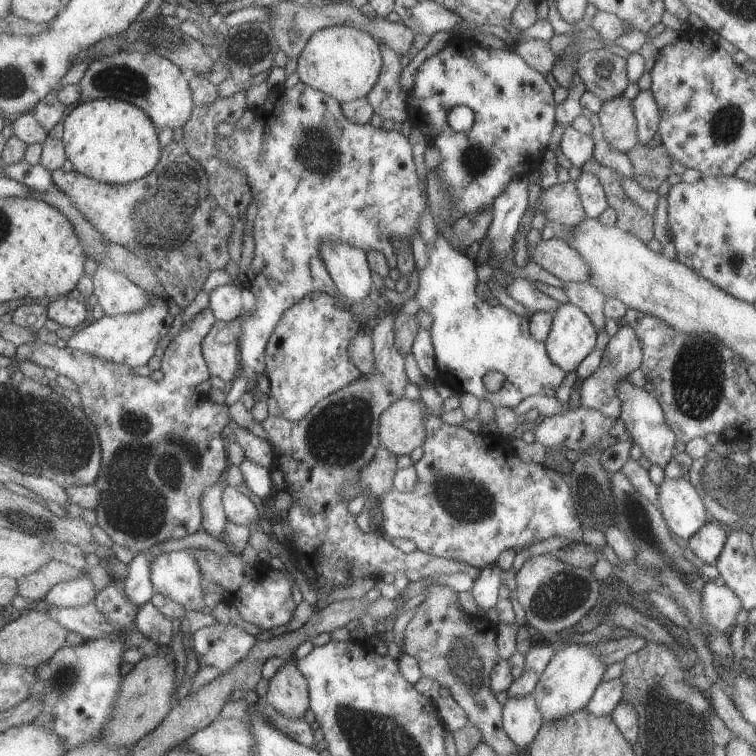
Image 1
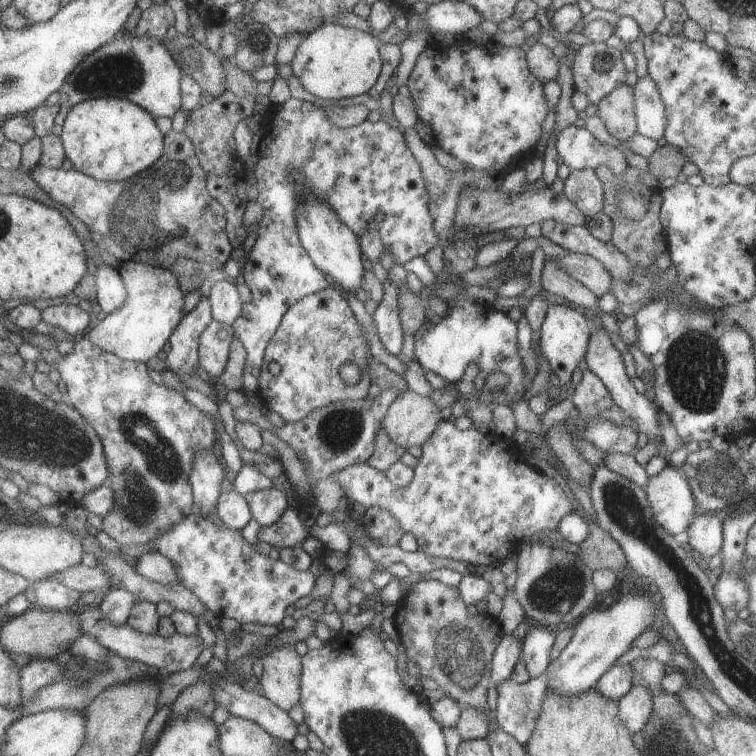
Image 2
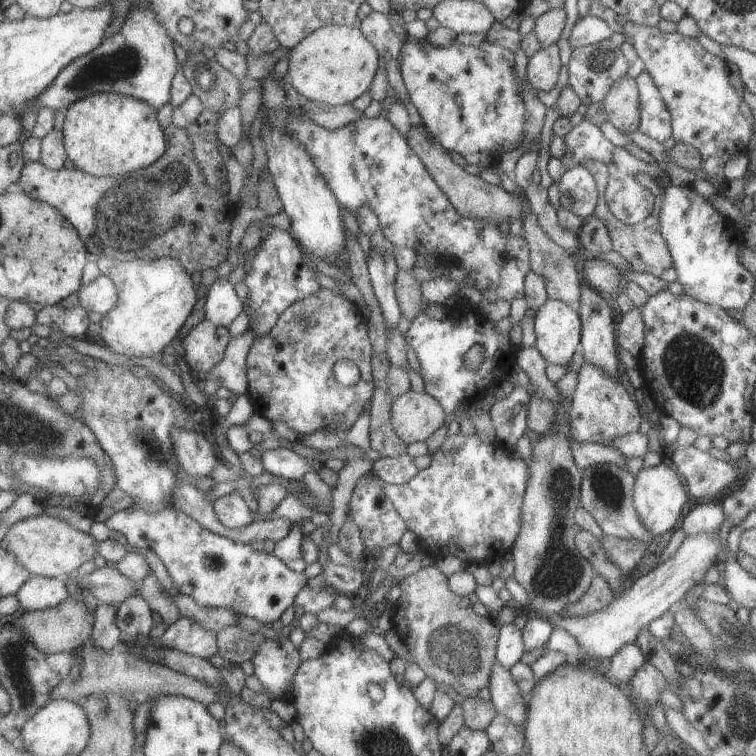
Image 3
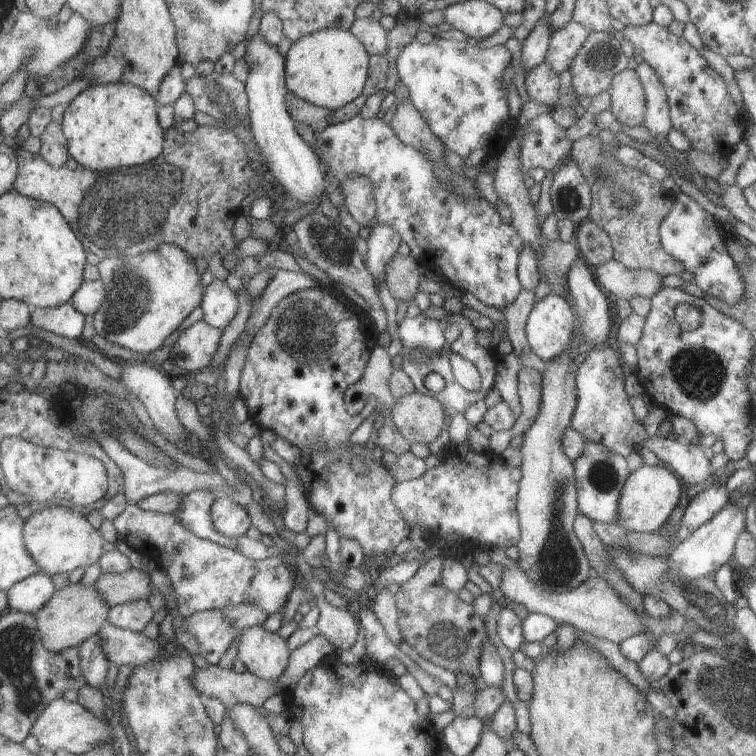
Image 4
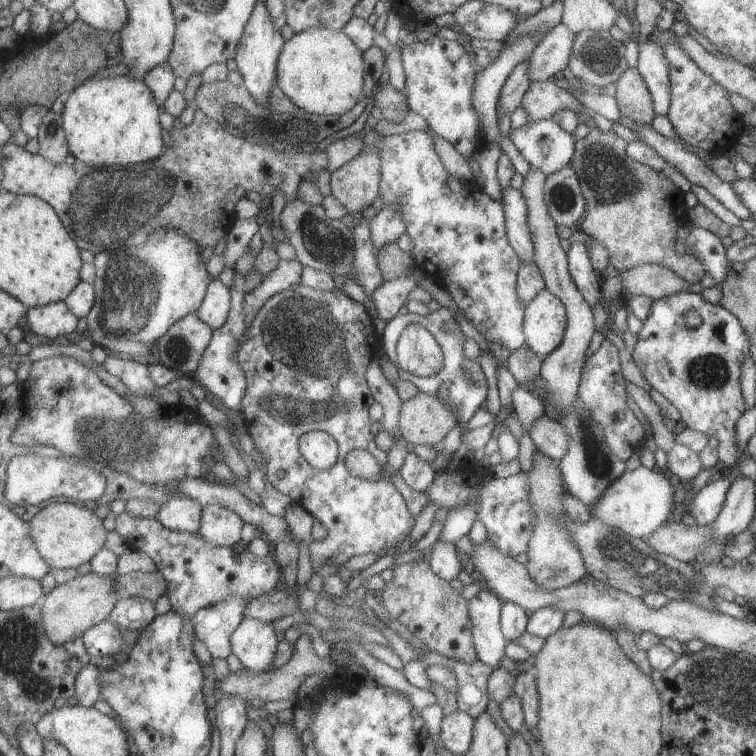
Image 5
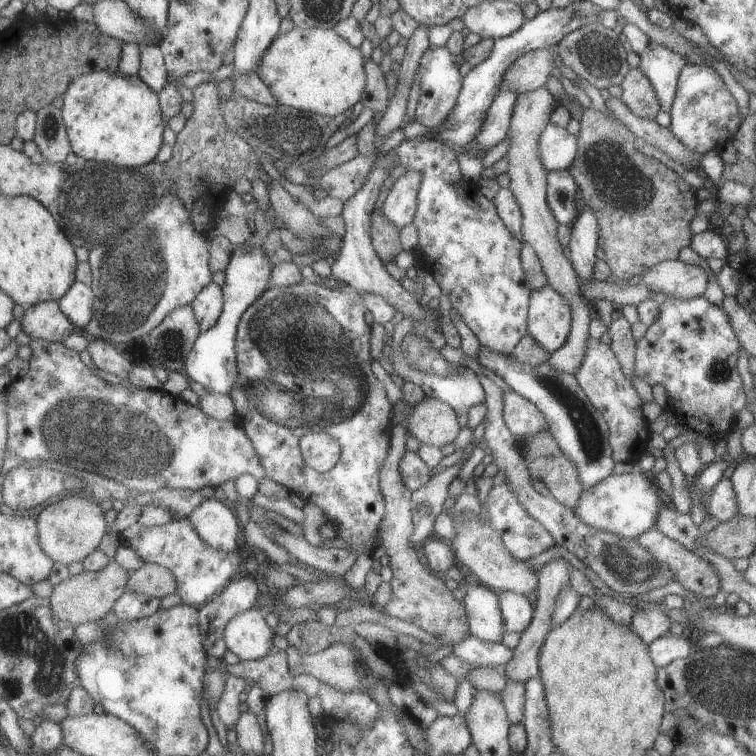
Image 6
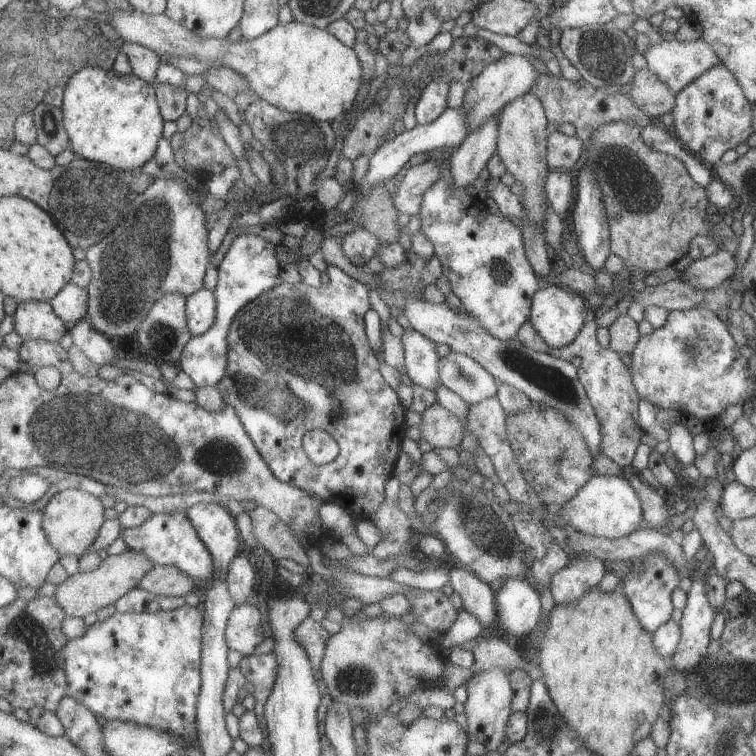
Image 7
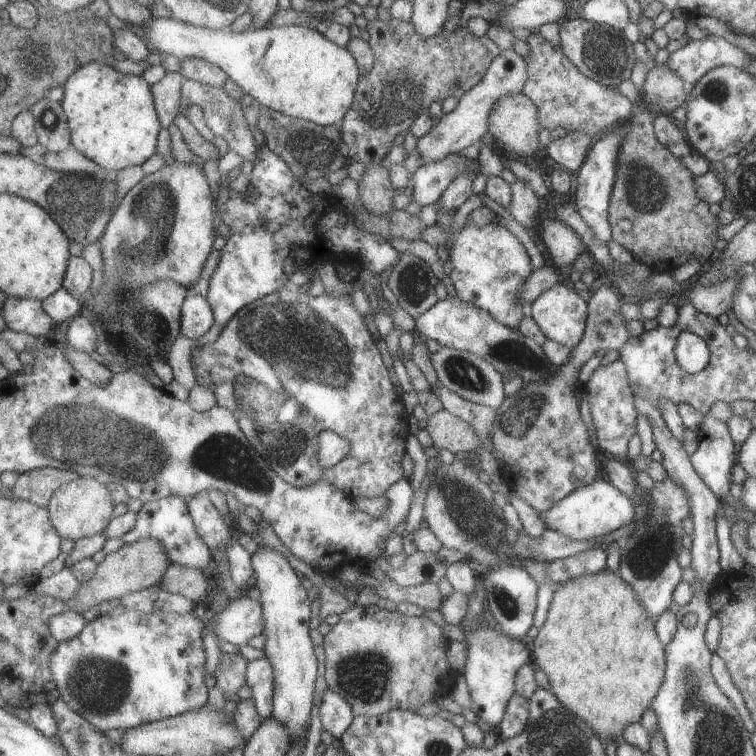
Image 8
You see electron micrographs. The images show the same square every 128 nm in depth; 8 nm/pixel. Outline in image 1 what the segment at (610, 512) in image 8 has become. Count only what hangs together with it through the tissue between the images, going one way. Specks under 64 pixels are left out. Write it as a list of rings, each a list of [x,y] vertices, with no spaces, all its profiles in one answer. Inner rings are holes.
[[[664,476],[664,479],[656,487],[658,488],[658,493],[655,504],[662,514],[666,527],[673,536],[679,536],[679,538],[687,540],[702,527],[705,521],[710,520],[703,501],[699,498],[699,495],[686,477],[665,479]]]

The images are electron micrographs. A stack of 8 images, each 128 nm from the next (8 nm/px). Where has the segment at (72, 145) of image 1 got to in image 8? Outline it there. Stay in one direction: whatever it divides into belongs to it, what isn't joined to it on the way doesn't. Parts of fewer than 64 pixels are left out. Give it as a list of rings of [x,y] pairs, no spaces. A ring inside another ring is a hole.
[[[92,62],[70,76],[61,103],[70,122],[72,146],[98,162],[107,172],[114,173],[121,168],[145,164],[158,152],[158,136],[163,126],[156,108],[152,86],[143,75],[124,74],[107,63]]]

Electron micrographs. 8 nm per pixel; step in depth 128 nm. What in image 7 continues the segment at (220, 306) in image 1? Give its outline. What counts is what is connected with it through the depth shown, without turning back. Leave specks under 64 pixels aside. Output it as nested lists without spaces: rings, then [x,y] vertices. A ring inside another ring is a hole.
[[[202,288],[193,295],[189,295],[186,311],[193,337],[209,332],[214,327],[217,316],[215,292]]]

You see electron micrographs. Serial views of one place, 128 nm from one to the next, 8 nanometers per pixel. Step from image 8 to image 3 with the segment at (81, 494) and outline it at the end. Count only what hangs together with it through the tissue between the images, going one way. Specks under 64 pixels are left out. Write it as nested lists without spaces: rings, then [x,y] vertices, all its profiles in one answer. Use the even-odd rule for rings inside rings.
[[[41,513],[11,526],[3,539],[3,546],[9,549],[33,576],[63,579],[75,575],[78,568],[86,562],[100,561],[97,542],[91,534],[79,530],[67,520]]]

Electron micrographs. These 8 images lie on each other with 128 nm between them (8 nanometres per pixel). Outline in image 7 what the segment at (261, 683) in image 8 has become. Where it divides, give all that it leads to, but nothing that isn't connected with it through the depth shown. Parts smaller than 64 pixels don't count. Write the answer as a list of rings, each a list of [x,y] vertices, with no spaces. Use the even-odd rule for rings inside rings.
[[[271,652],[267,655],[247,655],[241,661],[239,667],[254,686],[253,695],[256,700],[254,709],[263,719],[266,714],[268,693],[273,690],[273,686],[278,679],[276,654]]]

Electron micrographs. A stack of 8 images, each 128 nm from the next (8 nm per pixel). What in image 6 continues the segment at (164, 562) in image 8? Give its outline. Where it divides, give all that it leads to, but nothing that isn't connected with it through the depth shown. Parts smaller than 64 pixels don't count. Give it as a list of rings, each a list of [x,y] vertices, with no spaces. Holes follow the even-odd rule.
[[[113,556],[110,563],[103,568],[102,571],[85,571],[83,570],[78,575],[73,575],[69,580],[63,581],[53,588],[52,600],[52,611],[54,612],[54,617],[56,621],[63,623],[67,621],[68,623],[77,626],[83,623],[90,623],[99,618],[103,618],[110,610],[114,610],[115,603],[121,596],[123,596],[128,590],[128,584],[130,583],[130,576],[132,575],[126,568],[123,568],[122,564]]]

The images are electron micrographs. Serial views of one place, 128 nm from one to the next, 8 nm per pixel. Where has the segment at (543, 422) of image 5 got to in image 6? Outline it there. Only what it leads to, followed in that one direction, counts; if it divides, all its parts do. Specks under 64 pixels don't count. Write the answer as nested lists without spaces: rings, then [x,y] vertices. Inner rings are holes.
[[[511,389],[502,392],[502,417],[504,425],[514,436],[528,439],[547,429],[546,416],[532,402]]]

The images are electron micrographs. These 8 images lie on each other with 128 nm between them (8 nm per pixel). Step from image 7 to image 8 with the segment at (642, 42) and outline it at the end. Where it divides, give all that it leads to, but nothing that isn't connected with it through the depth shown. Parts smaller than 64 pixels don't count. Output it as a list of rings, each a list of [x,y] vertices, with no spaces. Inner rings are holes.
[[[709,35],[689,40],[686,46],[669,54],[663,65],[675,71],[688,90],[709,69],[719,65],[733,65],[738,69],[745,69],[751,62],[752,57],[740,47],[728,43],[722,37]]]

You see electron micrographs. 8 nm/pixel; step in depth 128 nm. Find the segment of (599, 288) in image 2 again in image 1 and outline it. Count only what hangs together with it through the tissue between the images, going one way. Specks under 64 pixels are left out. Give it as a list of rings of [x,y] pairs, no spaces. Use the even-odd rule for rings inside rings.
[[[555,237],[540,240],[532,250],[529,260],[564,283],[575,281],[590,284],[590,266],[571,245]]]

